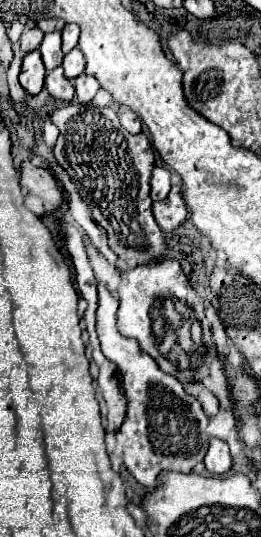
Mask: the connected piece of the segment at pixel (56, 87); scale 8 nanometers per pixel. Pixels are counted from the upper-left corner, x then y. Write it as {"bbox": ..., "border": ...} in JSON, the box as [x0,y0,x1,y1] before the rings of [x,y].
{"bbox":[44,68,74,102],"border":[[[54,68],[52,72],[48,72],[44,86],[58,102],[70,102],[74,98],[74,84],[64,78],[62,68]]]}

